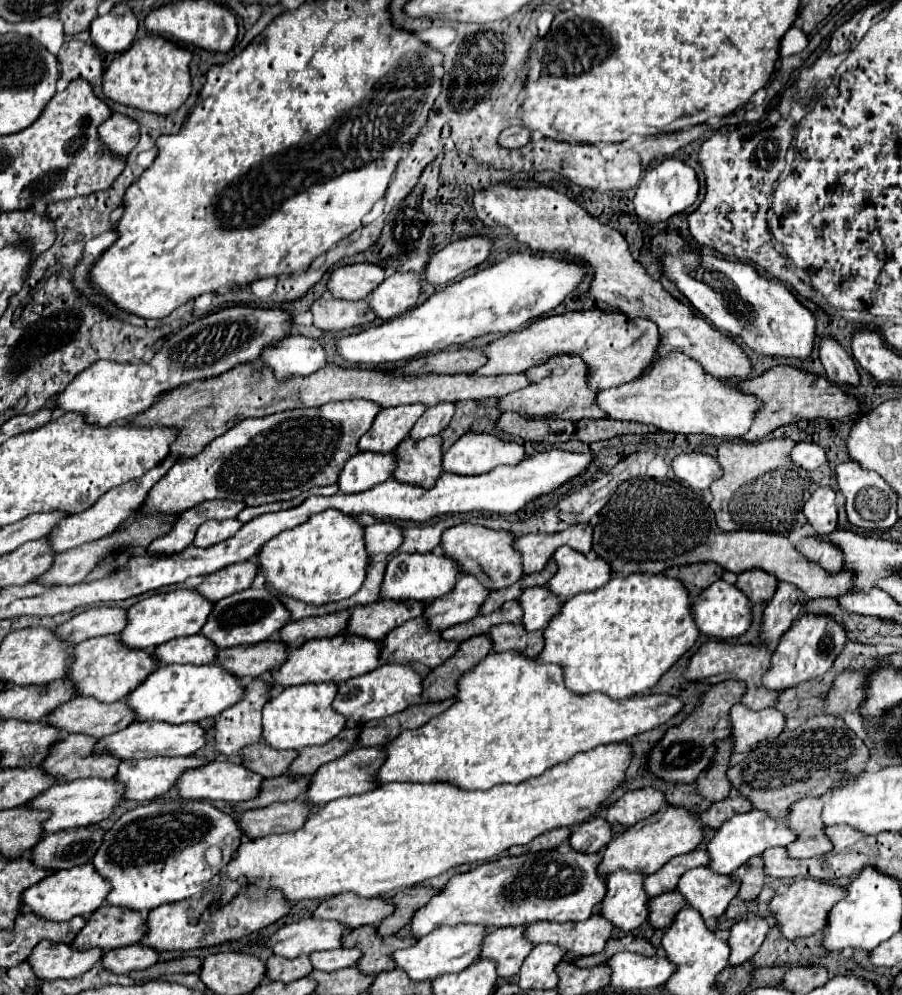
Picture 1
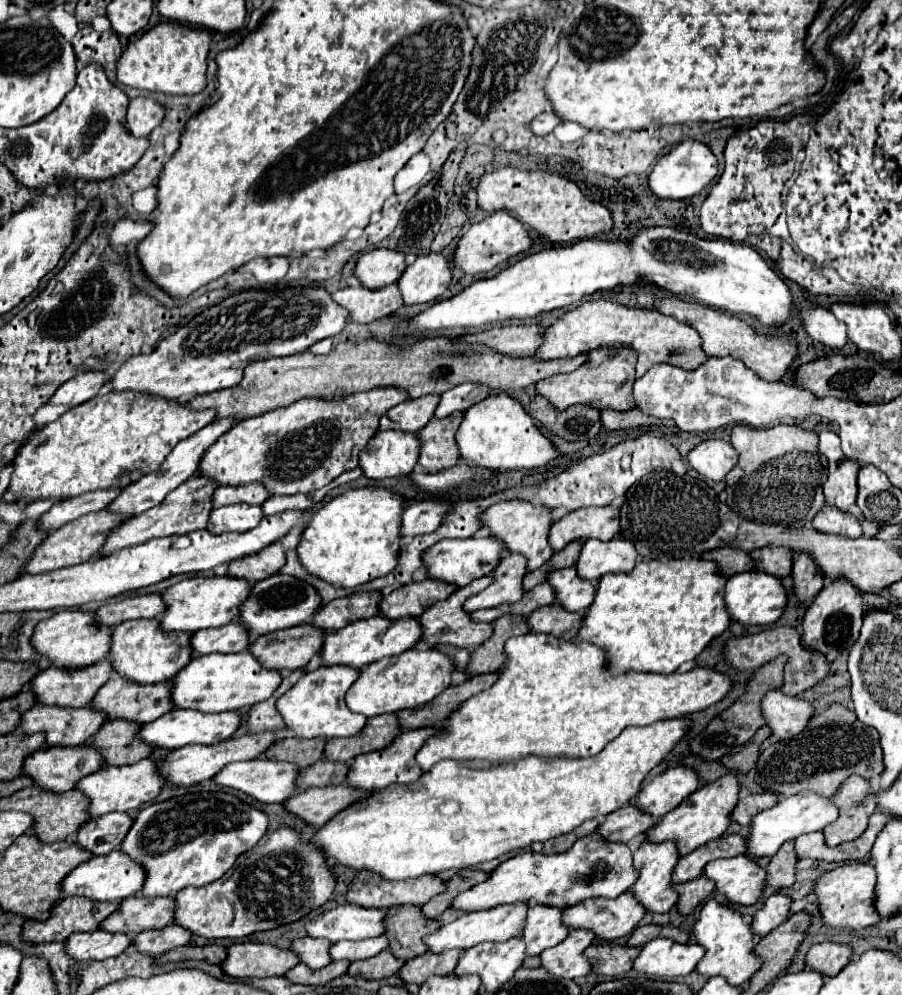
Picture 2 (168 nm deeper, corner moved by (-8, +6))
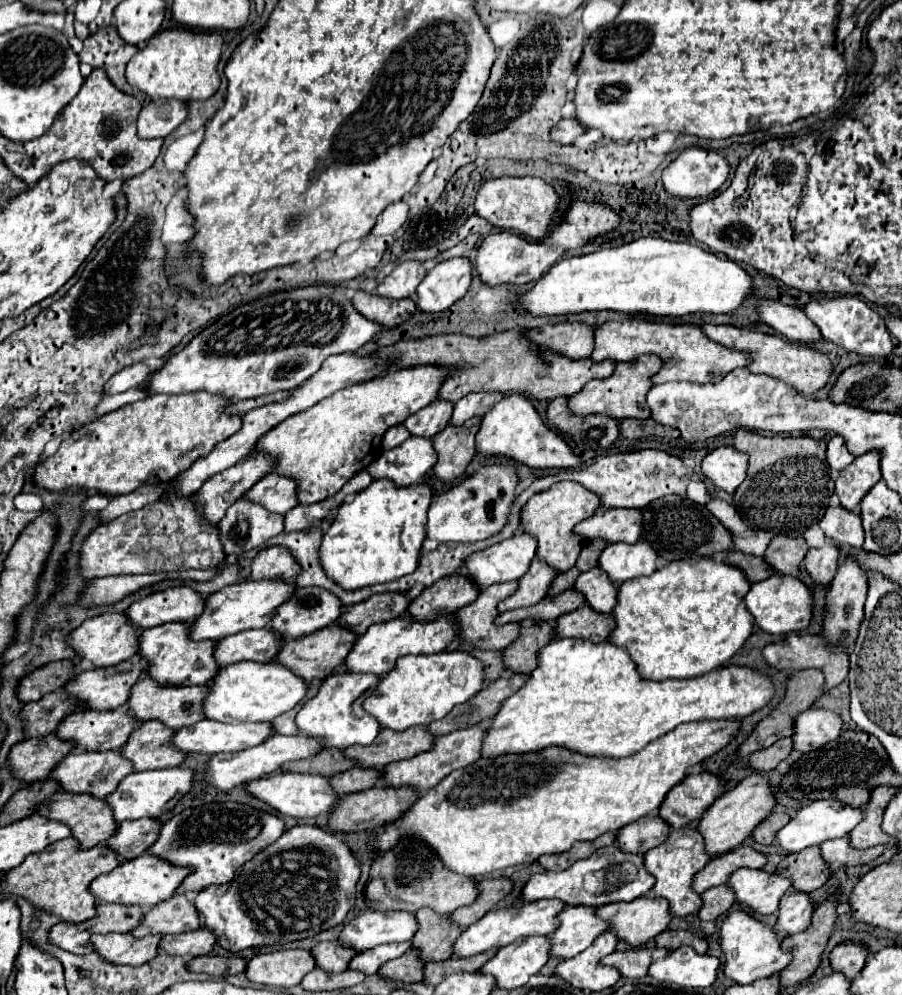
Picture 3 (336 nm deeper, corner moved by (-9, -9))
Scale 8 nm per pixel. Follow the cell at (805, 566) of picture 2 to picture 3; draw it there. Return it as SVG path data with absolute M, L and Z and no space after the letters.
M828 542L822 548L808 550L804 558L804 568L814 584L828 586L838 570L838 548L836 544Z

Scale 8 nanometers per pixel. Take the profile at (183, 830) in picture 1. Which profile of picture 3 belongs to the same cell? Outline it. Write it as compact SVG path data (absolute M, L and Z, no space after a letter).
M212 802L198 808L184 810L166 820L160 828L158 840L146 850L148 854L162 858L174 866L190 868L192 872L176 888L176 896L188 890L200 892L208 886L222 886L234 878L234 872L248 860L252 860L266 846L276 842L284 834L284 822L268 812L250 808L238 802Z

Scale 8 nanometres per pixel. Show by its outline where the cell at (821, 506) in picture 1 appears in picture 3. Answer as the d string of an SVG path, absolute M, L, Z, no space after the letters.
M868 452L850 466L846 466L836 478L836 496L842 508L856 510L864 494L880 480L880 456L878 452Z

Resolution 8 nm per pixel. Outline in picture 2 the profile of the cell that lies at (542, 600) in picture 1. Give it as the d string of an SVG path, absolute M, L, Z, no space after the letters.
M575 565L553 571L547 581L553 585L557 601L573 613L585 613L585 609L593 603L595 585L591 581L581 581Z

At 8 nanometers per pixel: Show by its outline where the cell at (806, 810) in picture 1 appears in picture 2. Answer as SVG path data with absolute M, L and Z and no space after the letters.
M851 775L843 787L833 795L833 803L839 807L841 815L835 823L823 829L827 845L839 845L857 839L869 825L869 817L877 811L877 801L873 801L875 789L859 775Z

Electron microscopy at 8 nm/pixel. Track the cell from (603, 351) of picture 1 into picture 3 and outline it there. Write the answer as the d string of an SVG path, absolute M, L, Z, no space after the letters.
M628 318L624 322L604 322L594 330L594 352L590 356L590 360L594 362L634 360L644 354L654 354L662 360L662 368L652 376L652 384L718 382L734 368L744 368L748 364L748 356L710 342L710 338L706 338L698 326L672 326L644 318Z

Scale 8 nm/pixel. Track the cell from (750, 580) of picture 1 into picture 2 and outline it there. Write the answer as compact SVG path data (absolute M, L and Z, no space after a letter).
M765 545L765 549L755 549L751 557L755 559L755 569L771 573L779 579L787 577L793 567L793 555L783 545Z

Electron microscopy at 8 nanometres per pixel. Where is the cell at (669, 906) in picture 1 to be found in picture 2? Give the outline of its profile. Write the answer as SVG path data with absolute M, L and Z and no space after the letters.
M701 875L699 879L693 879L689 883L675 885L675 889L679 891L679 903L677 903L679 913L691 915L697 909L697 905L701 905L707 897L711 897L711 893L715 891L715 885L705 875Z

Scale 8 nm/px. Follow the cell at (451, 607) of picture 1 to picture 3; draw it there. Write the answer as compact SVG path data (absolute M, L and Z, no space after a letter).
M534 560L528 568L528 572L518 580L518 588L514 594L510 594L506 600L502 600L496 610L498 612L506 612L506 610L514 610L514 608L524 608L524 606L532 606L538 600L542 600L546 596L546 588L550 586L550 580L556 576L556 572L550 572L550 568L546 568L546 564L542 564L542 560Z

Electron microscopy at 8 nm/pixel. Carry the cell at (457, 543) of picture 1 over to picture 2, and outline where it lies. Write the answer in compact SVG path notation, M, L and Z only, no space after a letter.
M511 499L511 501L501 501L493 507L489 507L483 515L481 515L485 527L491 531L491 535L499 537L501 541L505 541L505 547L513 553L521 553L527 557L527 569L539 569L545 561L549 561L549 557L553 557L553 549L549 549L547 543L547 535L549 535L549 527L553 525L551 519L551 509L541 509L531 505L529 501L523 499Z

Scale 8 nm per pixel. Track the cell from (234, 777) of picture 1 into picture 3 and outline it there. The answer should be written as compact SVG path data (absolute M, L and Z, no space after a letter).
M274 774L274 776L264 776L252 782L244 784L244 790L268 804L270 808L278 810L282 816L294 816L294 818L314 818L320 814L328 814L330 806L338 802L336 792L330 788L328 780L322 776L312 776L312 774Z

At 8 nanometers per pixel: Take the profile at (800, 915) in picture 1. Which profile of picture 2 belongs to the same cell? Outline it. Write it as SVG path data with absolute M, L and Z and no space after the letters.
M869 861L847 863L847 865L841 865L841 867L825 873L815 885L815 893L819 895L819 907L821 907L825 925L863 929L863 927L871 927L871 925L883 921L883 917L877 915L877 909L873 907L875 883L877 883L875 879L877 879L877 873L873 869L873 863L869 863Z

